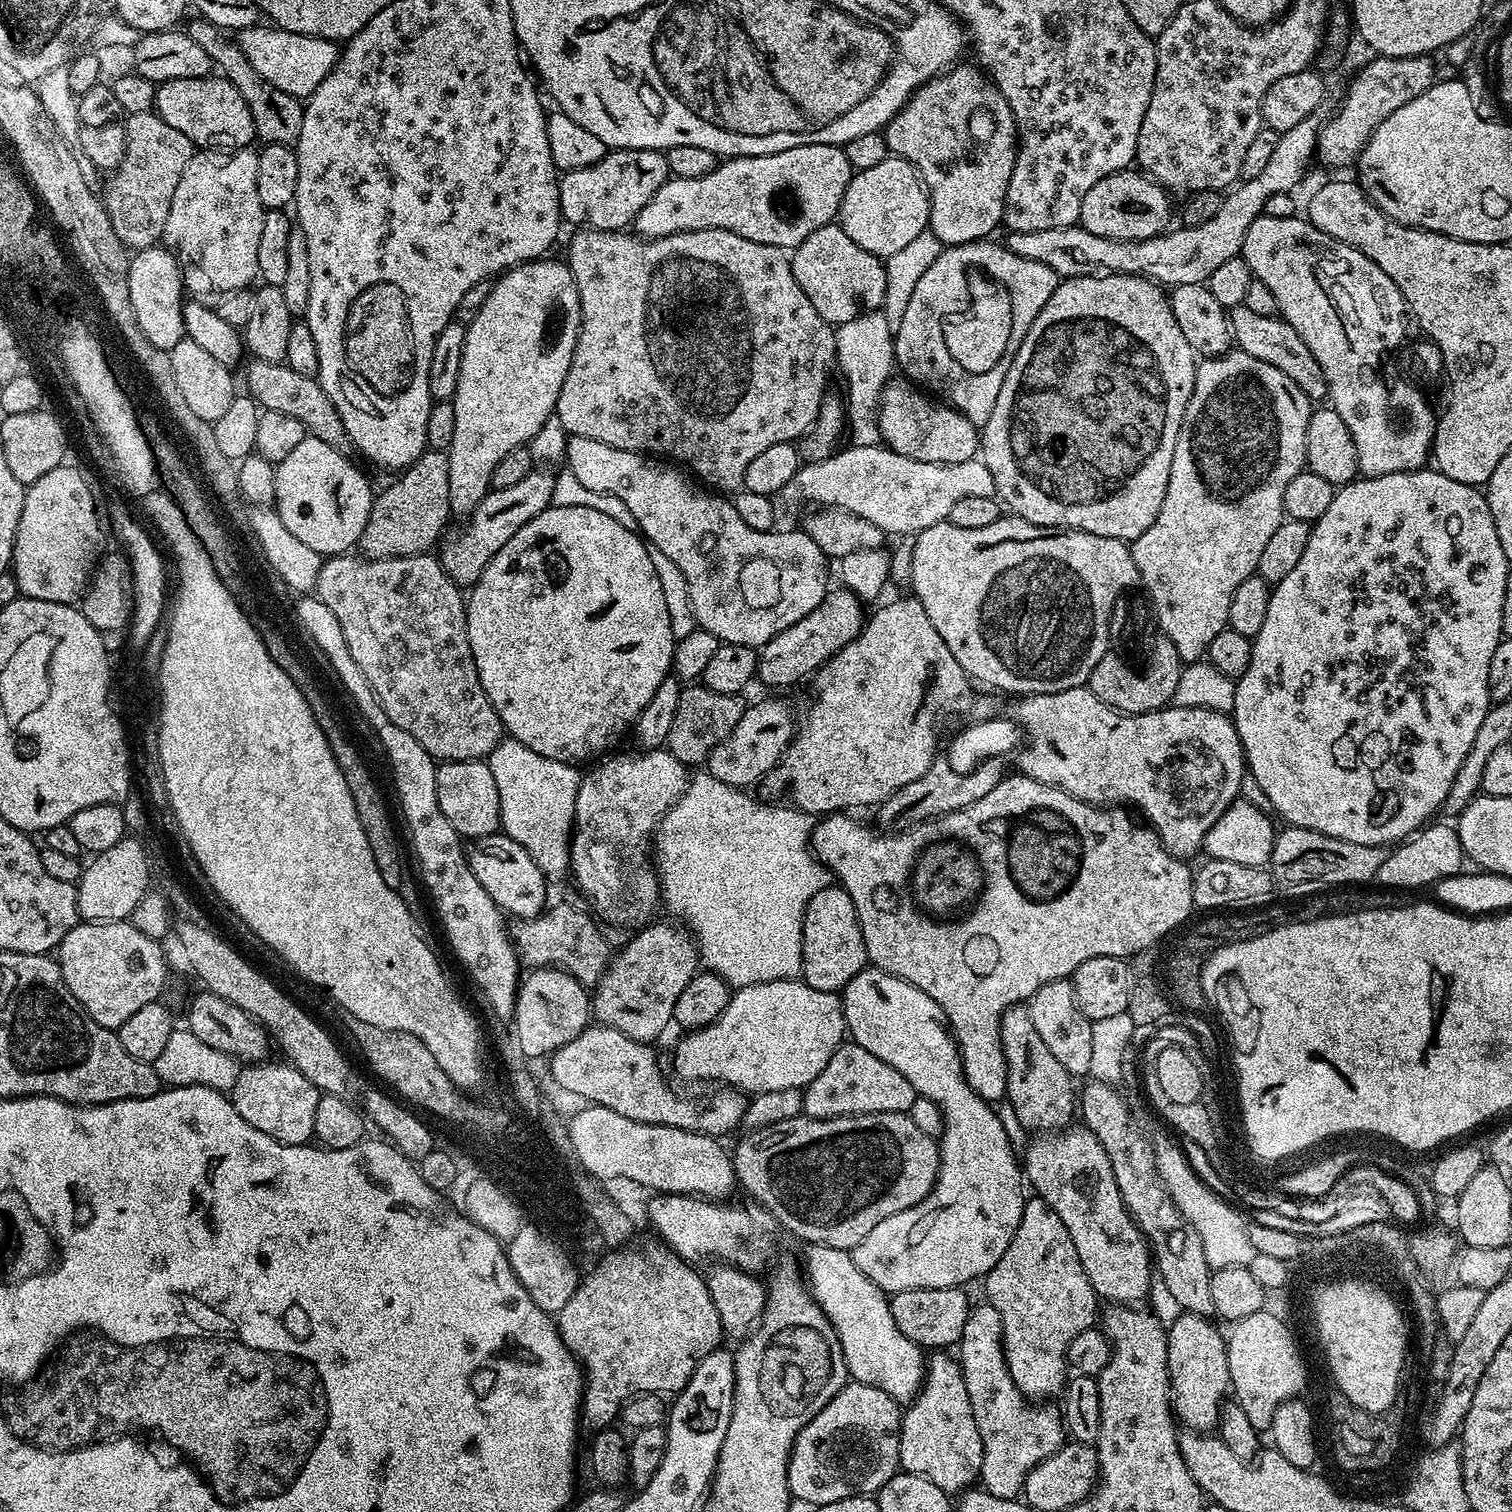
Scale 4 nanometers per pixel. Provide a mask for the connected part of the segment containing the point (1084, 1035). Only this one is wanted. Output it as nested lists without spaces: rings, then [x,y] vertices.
[[[1071,979],[1046,982],[1046,986],[1042,986],[1033,996],[1028,997],[1026,1007],[1030,1010],[1030,1018],[1038,1029],[1038,1035],[1042,1037],[1042,1042],[1046,1042],[1054,1058],[1058,1058],[1058,1063],[1074,1078],[1087,1077],[1094,1046],[1094,1037],[1090,1035],[1092,1021],[1084,1017],[1082,1010],[1078,1010]]]

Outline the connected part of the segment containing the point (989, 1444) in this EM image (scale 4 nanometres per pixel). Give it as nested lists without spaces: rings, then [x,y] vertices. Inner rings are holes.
[[[987,1302],[973,1307],[966,1318],[966,1326],[962,1326],[960,1343],[958,1345],[958,1359],[960,1369],[966,1382],[966,1394],[970,1394],[970,1410],[974,1410],[974,1422],[978,1422],[978,1434],[982,1434],[982,1470],[979,1483],[985,1492],[994,1494],[998,1498],[1011,1500],[1019,1497],[1022,1492],[1024,1479],[1029,1470],[1038,1466],[1050,1454],[1054,1454],[1066,1443],[1066,1429],[1059,1411],[1052,1408],[1040,1408],[1039,1403],[1030,1402],[1029,1397],[1023,1396],[1010,1378],[1010,1370],[1006,1366],[1004,1357],[1004,1331],[1002,1318],[998,1310]]]

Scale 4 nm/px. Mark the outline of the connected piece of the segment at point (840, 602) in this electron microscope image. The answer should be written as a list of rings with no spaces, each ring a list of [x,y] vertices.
[[[833,587],[824,595],[822,602],[818,602],[818,606],[814,606],[814,610],[810,610],[810,614],[806,614],[802,618],[802,622],[794,622],[794,626],[786,626],[786,630],[782,630],[782,634],[774,634],[774,638],[770,638],[759,648],[755,679],[761,680],[768,688],[788,688],[791,684],[806,679],[808,675],[809,679],[820,671],[820,667],[830,657],[838,654],[838,650],[842,650],[847,644],[856,640],[856,635],[861,632],[866,623],[864,608],[865,605],[849,588]]]

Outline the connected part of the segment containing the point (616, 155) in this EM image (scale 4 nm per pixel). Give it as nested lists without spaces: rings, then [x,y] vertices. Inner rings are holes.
[[[655,148],[610,150],[594,166],[570,170],[559,177],[560,215],[567,223],[569,220],[576,224],[572,226],[601,228],[607,232],[624,230],[669,179],[663,151]]]

